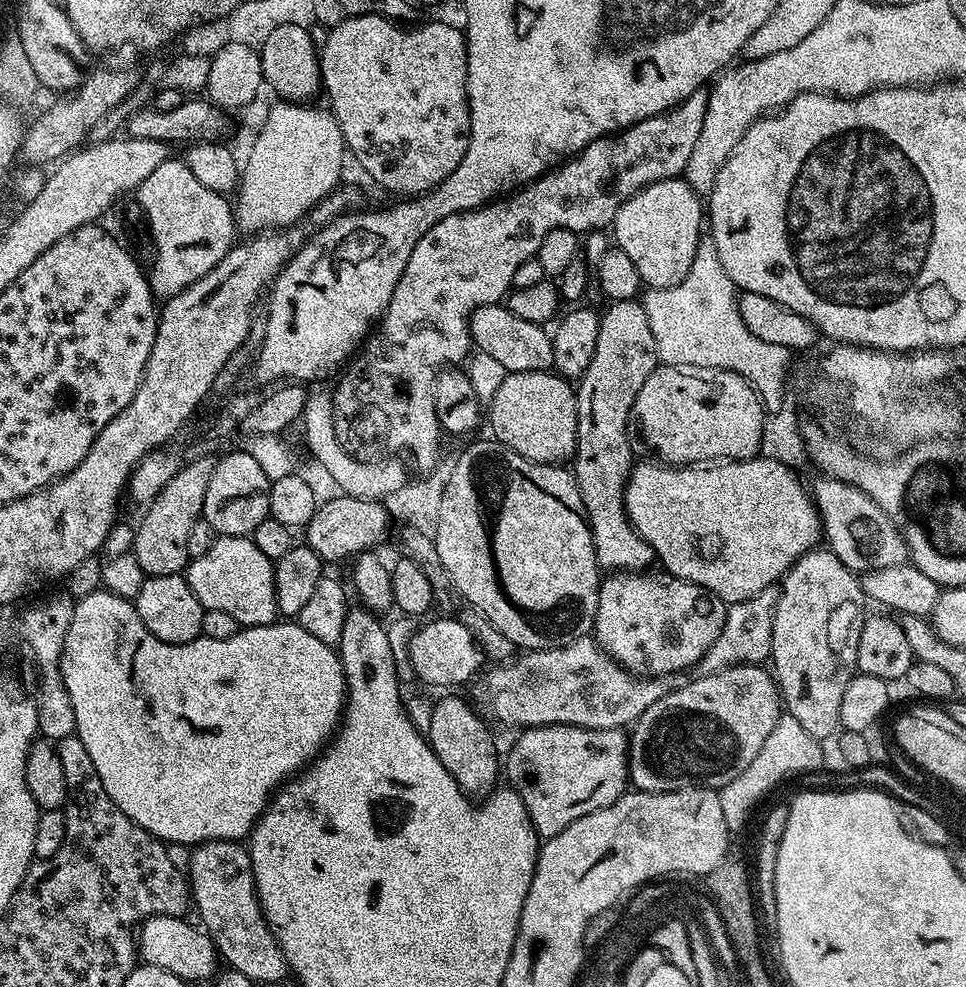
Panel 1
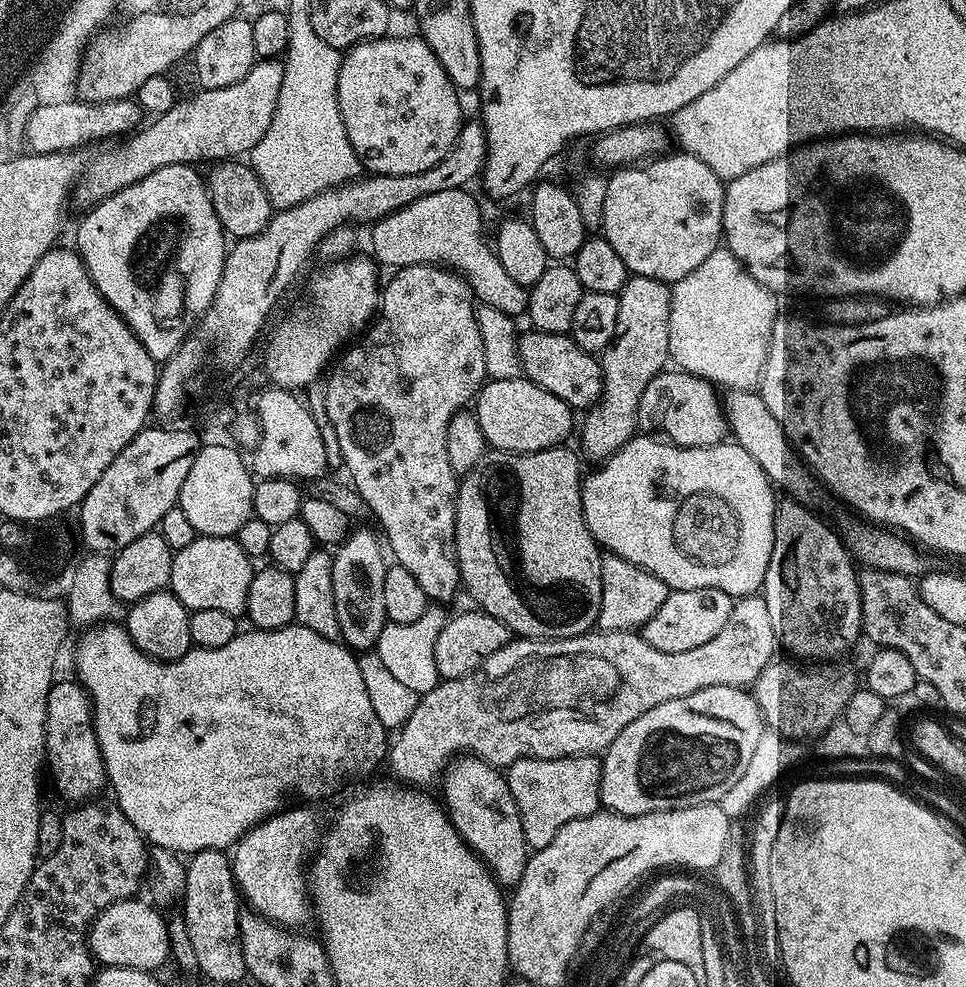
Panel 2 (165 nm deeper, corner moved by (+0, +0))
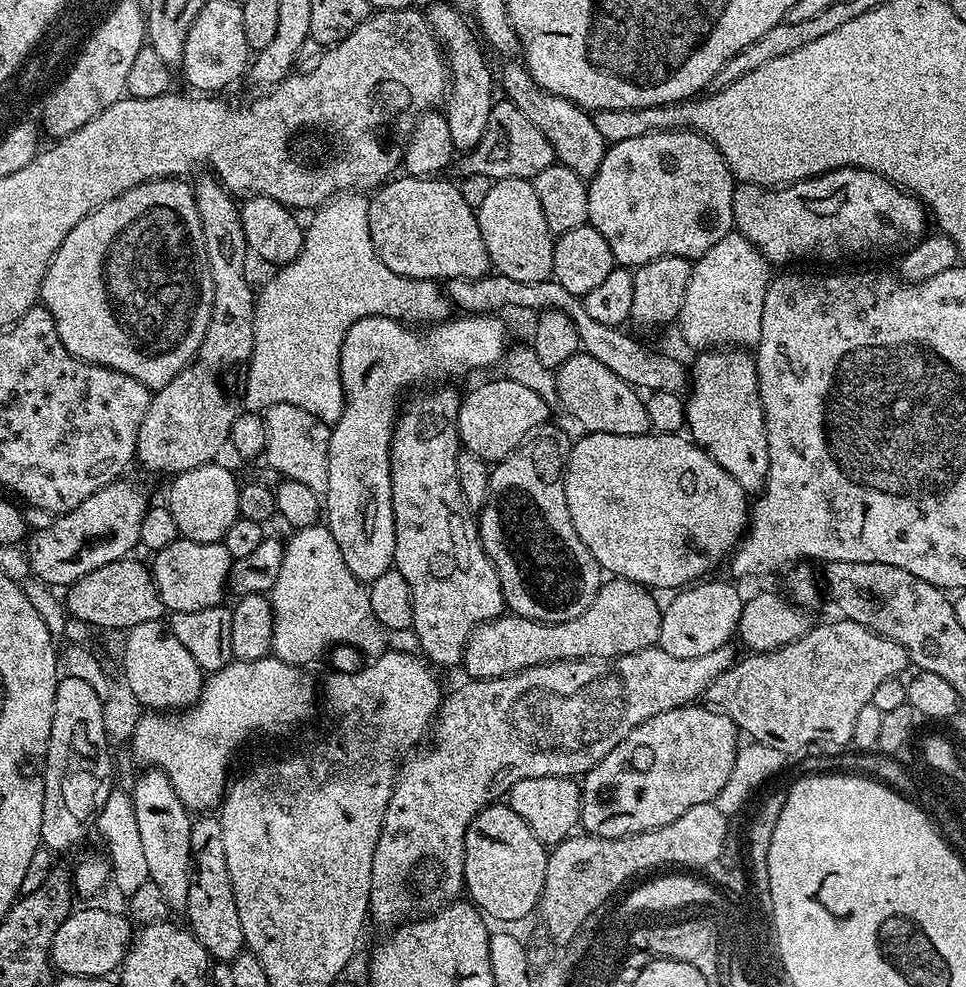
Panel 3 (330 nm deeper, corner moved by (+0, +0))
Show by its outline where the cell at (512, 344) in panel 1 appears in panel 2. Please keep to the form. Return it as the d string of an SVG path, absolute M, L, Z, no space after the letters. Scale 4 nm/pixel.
M528 330L525 336L523 333L519 337L519 341L520 366L527 379L565 400L573 410L587 410L599 402L604 389L600 361L593 353L578 347L571 335Z

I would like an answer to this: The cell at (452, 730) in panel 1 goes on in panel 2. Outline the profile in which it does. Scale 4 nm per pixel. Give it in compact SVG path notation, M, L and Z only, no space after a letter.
M461 754L449 763L442 777L443 784L442 804L454 830L458 830L460 837L492 871L497 884L515 886L522 878L530 849L507 775L497 765L487 764L471 754Z

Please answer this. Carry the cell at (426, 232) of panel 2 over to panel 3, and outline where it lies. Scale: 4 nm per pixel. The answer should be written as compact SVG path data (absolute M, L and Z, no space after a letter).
M400 174L381 184L379 188L371 193L368 205L370 206L370 238L374 242L374 250L378 254L378 258L382 262L386 262L386 266L390 266L390 270L394 270L394 274L402 274L411 280L447 282L454 278L474 278L477 280L479 276L487 276L490 272L490 261L486 250L486 242L482 242L482 230L478 226L476 208L473 205L468 205L467 198L450 181L440 179L444 178L425 178L423 176Z

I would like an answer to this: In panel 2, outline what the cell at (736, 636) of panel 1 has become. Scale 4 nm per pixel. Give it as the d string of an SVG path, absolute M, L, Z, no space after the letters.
M753 594L751 596L739 597L733 603L732 609L730 610L730 618L726 618L726 626L722 626L722 630L718 630L718 634L714 634L714 638L710 638L710 642L706 642L703 646L694 646L694 650L678 650L678 654L666 654L666 650L654 650L654 646L650 646L650 642L644 640L643 635L637 634L635 631L631 632L601 632L599 630L593 630L591 632L584 632L581 636L575 636L574 638L562 638L561 640L534 640L531 638L512 638L506 646L502 646L502 650L494 650L494 654L490 654L490 658L486 658L486 662L482 662L472 671L468 676L464 676L461 680L440 680L436 688L430 690L428 693L420 696L418 706L414 706L414 714L410 714L410 718L401 728L395 733L394 739L390 744L390 751L386 757L387 763L392 763L392 772L397 781L403 782L405 785L411 786L417 790L427 789L427 784L432 784L443 777L449 763L456 759L457 756L464 754L471 754L477 756L479 760L485 760L487 764L494 764L497 766L507 766L518 762L523 756L533 756L534 758L546 758L547 760L553 760L559 756L596 756L597 754L603 753L608 747L614 742L614 738L618 738L618 734L622 730L626 730L626 726L630 726L630 722L634 722L634 718L642 718L642 714L646 714L646 710L654 710L654 706L662 706L662 702L670 702L674 698L686 698L686 694L694 694L698 690L706 690L706 686L734 686L735 688L747 689L752 686L755 681L759 678L759 675L766 670L768 663L777 655L778 652L778 641L774 634L774 626L770 623L770 614L766 607L763 595Z

